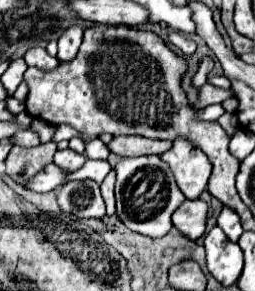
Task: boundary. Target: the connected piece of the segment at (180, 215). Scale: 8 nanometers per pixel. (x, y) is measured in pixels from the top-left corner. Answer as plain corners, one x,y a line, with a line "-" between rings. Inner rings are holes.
186,199
172,215
172,225
188,239
196,241
204,235
206,231
206,215
208,215
208,205
200,199

